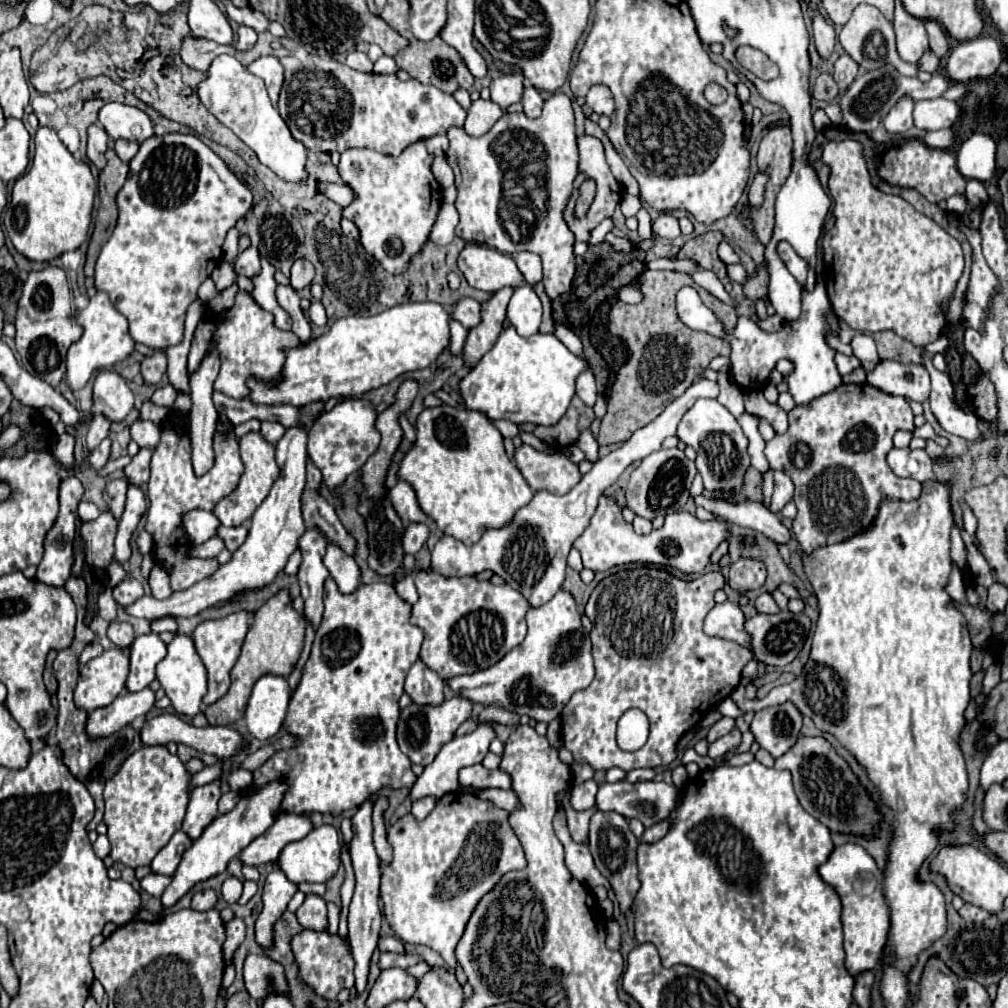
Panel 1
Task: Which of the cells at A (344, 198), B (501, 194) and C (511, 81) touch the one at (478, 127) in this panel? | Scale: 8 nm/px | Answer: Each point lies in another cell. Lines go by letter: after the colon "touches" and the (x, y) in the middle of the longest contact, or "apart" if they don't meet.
A: apart
B: touches (486, 132)
C: touches (498, 105)

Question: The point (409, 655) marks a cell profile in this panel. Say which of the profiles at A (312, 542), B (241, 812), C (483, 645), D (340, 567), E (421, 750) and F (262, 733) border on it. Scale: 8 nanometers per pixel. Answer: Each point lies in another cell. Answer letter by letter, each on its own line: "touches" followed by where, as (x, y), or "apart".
A: touches (323, 604)
B: touches (268, 784)
C: touches (419, 628)
D: touches (339, 589)
E: touches (397, 741)
F: touches (287, 708)

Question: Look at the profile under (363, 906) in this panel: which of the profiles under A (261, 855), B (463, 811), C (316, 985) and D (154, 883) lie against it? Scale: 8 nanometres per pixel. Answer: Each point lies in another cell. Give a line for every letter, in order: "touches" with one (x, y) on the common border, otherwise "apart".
A: apart
B: touches (378, 887)
C: touches (353, 960)
D: apart

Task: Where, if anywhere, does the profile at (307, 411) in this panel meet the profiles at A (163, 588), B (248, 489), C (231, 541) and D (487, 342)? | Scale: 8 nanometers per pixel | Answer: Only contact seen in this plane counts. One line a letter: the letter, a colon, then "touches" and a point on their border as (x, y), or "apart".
A: touches (161, 599)
B: touches (271, 487)
C: touches (245, 539)
D: apart

